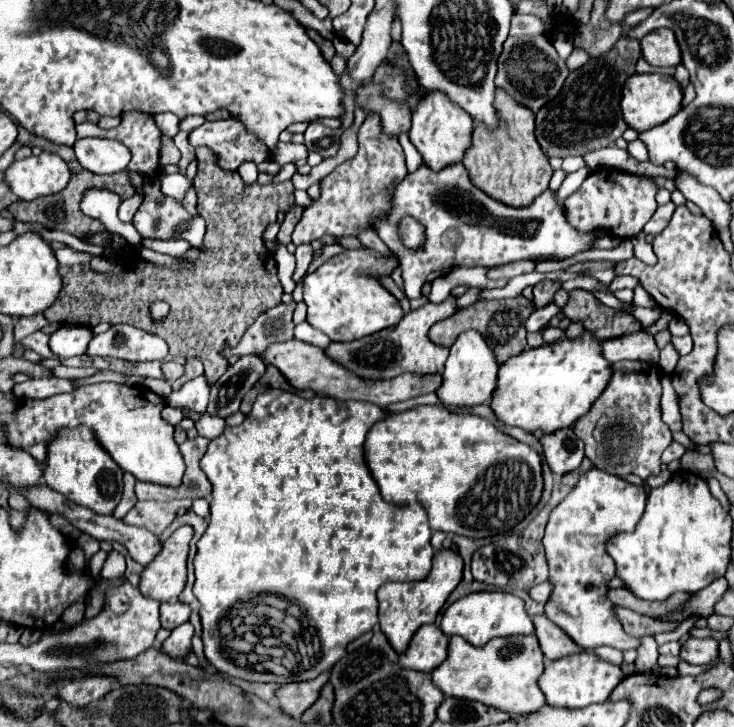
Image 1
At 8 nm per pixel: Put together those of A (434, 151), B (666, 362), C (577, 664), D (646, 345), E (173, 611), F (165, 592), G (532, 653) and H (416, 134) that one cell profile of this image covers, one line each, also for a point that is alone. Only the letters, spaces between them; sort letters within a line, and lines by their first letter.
A H
B
C
D
E
F
G

